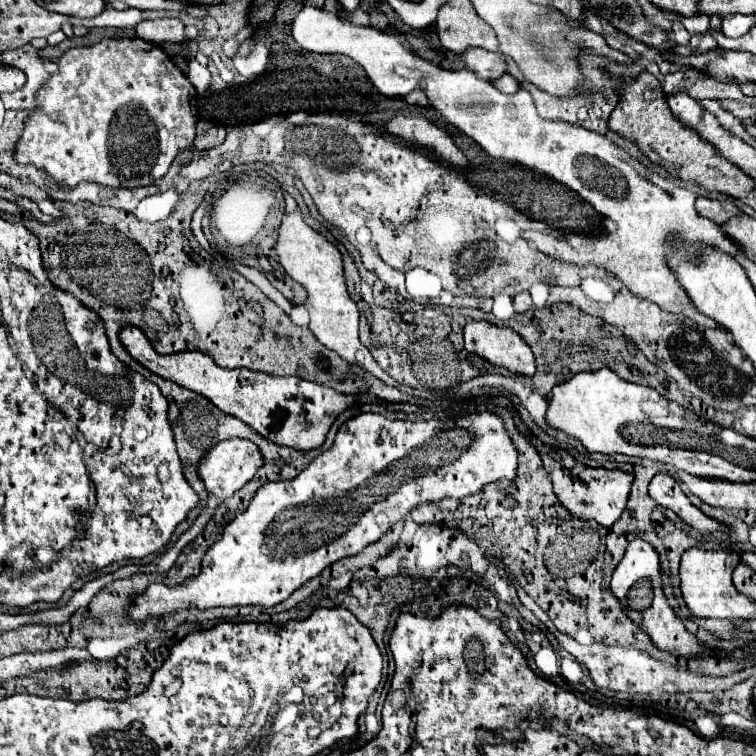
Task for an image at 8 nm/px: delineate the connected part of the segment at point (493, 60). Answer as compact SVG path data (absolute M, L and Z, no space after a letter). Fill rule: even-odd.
M470 48L466 54L460 54L466 68L472 70L478 78L494 80L506 72L506 64L500 52L486 52L482 48Z

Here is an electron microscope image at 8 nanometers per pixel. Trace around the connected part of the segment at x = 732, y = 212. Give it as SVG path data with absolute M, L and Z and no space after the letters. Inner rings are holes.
M698 198L696 210L700 216L716 222L718 226L722 226L730 218L742 214L742 210L738 210L738 206L734 206L732 202L716 202L716 200L708 200L708 198Z

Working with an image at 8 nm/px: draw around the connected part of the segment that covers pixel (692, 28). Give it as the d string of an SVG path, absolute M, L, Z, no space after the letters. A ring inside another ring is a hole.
M672 14L672 18L680 20L690 34L708 34L708 30L710 30L710 18L706 14L694 14L694 16Z

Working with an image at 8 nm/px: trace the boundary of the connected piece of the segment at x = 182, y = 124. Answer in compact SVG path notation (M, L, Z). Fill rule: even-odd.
M108 38L108 40L102 40L92 46L66 50L62 54L62 58L58 60L58 72L52 74L36 92L36 102L38 102L38 106L24 120L22 134L20 134L16 148L14 148L14 160L20 164L34 164L34 166L42 168L50 178L54 178L58 184L64 184L68 188L74 188L80 182L96 182L96 184L112 186L112 188L150 186L154 180L162 178L168 172L178 150L190 148L196 138L198 108L196 108L196 90L194 90L192 82L172 64L172 60L160 50L160 46L140 40L140 38Z

